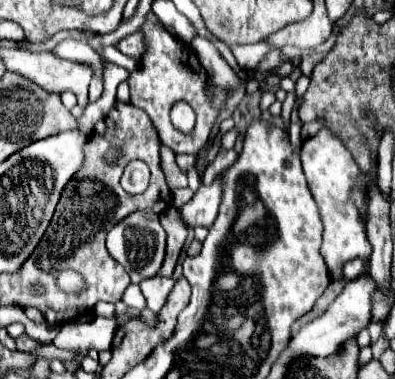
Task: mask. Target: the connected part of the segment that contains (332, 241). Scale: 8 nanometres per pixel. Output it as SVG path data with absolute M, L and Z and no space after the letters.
M319 130L313 138L307 138L301 148L301 162L303 172L309 182L309 190L319 206L321 220L325 226L323 232L323 246L321 254L327 264L331 280L345 280L343 278L343 264L353 258L369 258L371 244L367 242L363 222L359 218L359 210L351 206L351 182L355 182L355 174L359 174L359 168L355 166L355 160L351 158L351 152L327 134L327 130Z

